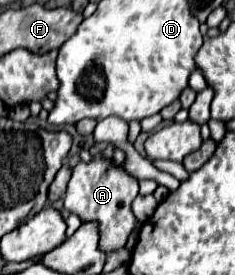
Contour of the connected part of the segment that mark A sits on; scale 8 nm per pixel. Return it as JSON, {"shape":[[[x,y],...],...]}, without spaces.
{"shape":[[[96,155],[90,163],[78,163],[72,169],[72,179],[68,183],[68,191],[64,195],[64,209],[76,213],[82,223],[96,221],[100,233],[100,251],[112,253],[122,249],[130,237],[138,229],[138,219],[134,217],[130,203],[138,195],[138,181],[130,177],[124,169],[120,169],[114,161],[104,161],[102,155]]]}

